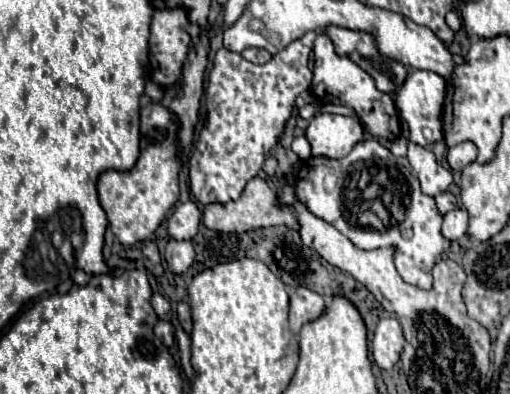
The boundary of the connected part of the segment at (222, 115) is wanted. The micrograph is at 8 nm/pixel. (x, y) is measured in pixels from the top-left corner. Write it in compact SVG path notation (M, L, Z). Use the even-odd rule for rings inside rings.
M309 31L273 55L265 65L249 63L239 53L227 49L217 51L205 91L205 121L197 131L189 157L191 191L203 205L239 199L245 183L261 171L265 157L279 143L293 115L297 95L311 85L309 55L315 37L317 35Z

